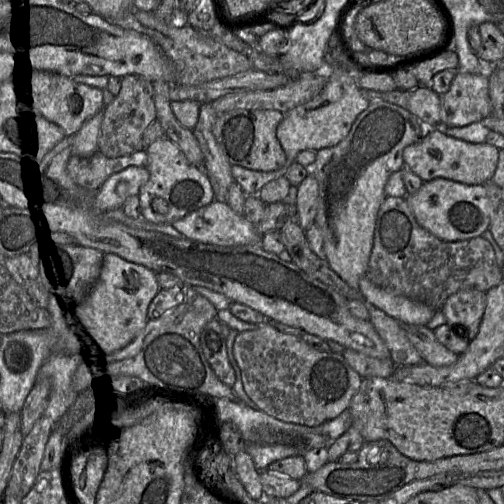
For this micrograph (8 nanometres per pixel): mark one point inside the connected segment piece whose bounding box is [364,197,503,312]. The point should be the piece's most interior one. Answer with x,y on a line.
406,260

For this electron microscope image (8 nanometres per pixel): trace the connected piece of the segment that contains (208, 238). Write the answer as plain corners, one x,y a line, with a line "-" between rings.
217,200
174,221
172,225
190,240
218,246
260,244
256,225

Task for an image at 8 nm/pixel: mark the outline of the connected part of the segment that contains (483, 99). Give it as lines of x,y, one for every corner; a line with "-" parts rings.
457,72
449,90
441,96
438,127
464,127
491,114
488,77

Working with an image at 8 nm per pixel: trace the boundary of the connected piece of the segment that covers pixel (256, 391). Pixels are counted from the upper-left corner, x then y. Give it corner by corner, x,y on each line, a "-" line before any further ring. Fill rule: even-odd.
270,321
258,325
256,329
240,332
235,337
232,354
241,371
243,388
260,411
283,422
312,428
338,417
344,410
349,409
362,378
350,367
342,351
315,349
302,338
279,331

